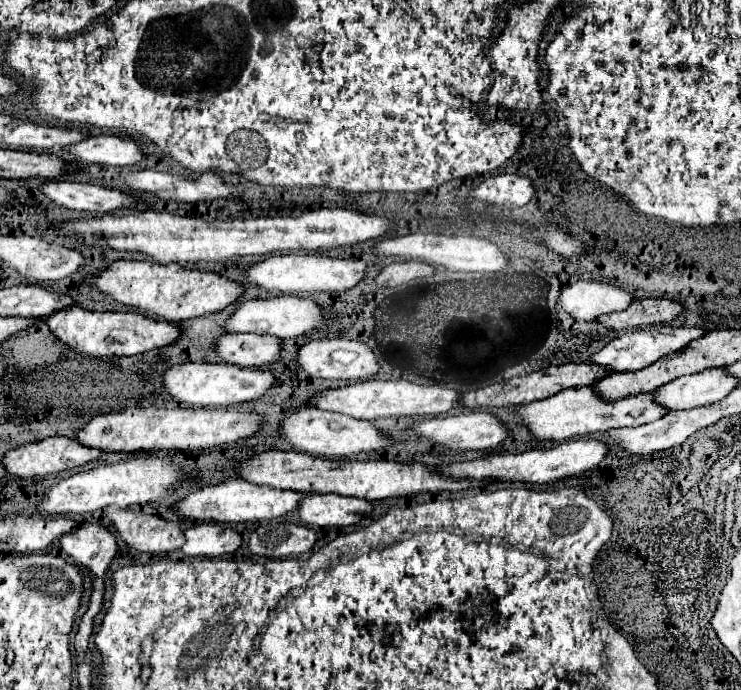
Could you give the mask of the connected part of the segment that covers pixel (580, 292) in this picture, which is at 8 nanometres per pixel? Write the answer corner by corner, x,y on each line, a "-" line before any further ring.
575,282
559,294
559,302
575,320
593,320
599,314
627,308
633,302
633,296
623,288
605,282

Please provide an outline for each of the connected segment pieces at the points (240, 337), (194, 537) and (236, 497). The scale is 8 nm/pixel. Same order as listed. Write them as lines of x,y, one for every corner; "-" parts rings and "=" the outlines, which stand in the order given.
223,334
215,340
213,350
225,364
263,366
279,360
281,340
259,334
=
205,522
191,526
185,530
185,544
183,544
183,554
191,558
217,558
223,554
231,554
241,546
241,536
215,522
=
233,480
233,482
221,482
215,486
205,486
201,490
189,492
185,498
177,500
171,510
177,512
181,518
193,518
193,520
215,520
223,524
231,522
259,522
259,520
271,520
277,516
283,516
297,508
299,498
303,494
289,492
289,490
275,490
265,488
257,484
249,484
245,480

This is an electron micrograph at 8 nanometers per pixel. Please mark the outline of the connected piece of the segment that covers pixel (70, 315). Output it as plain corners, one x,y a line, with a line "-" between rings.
69,306
59,312
47,316
47,326
51,334
63,342
67,348
77,350
87,356
133,356
157,346
169,344
169,340
177,338
179,324
153,320
135,312
89,312
81,306

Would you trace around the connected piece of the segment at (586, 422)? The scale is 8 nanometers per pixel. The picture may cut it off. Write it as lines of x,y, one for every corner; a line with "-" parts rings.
589,386
565,388
563,392
557,392
551,398
513,406
513,410
521,418
521,422
529,428
529,432
533,434
535,440
569,440
575,436
607,432
611,428
641,426
641,424
653,422
661,414
665,414
663,408
657,408
657,404
653,404
653,394
629,396
625,400
617,400
617,402
609,404
609,402
603,402

